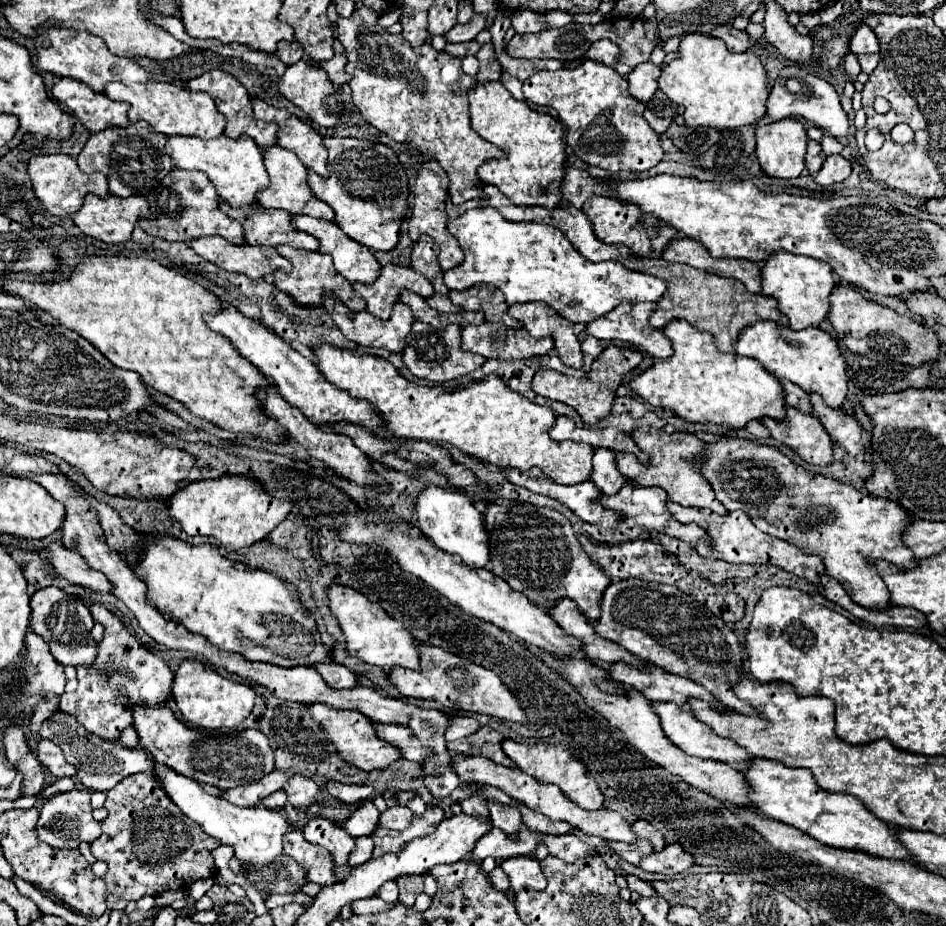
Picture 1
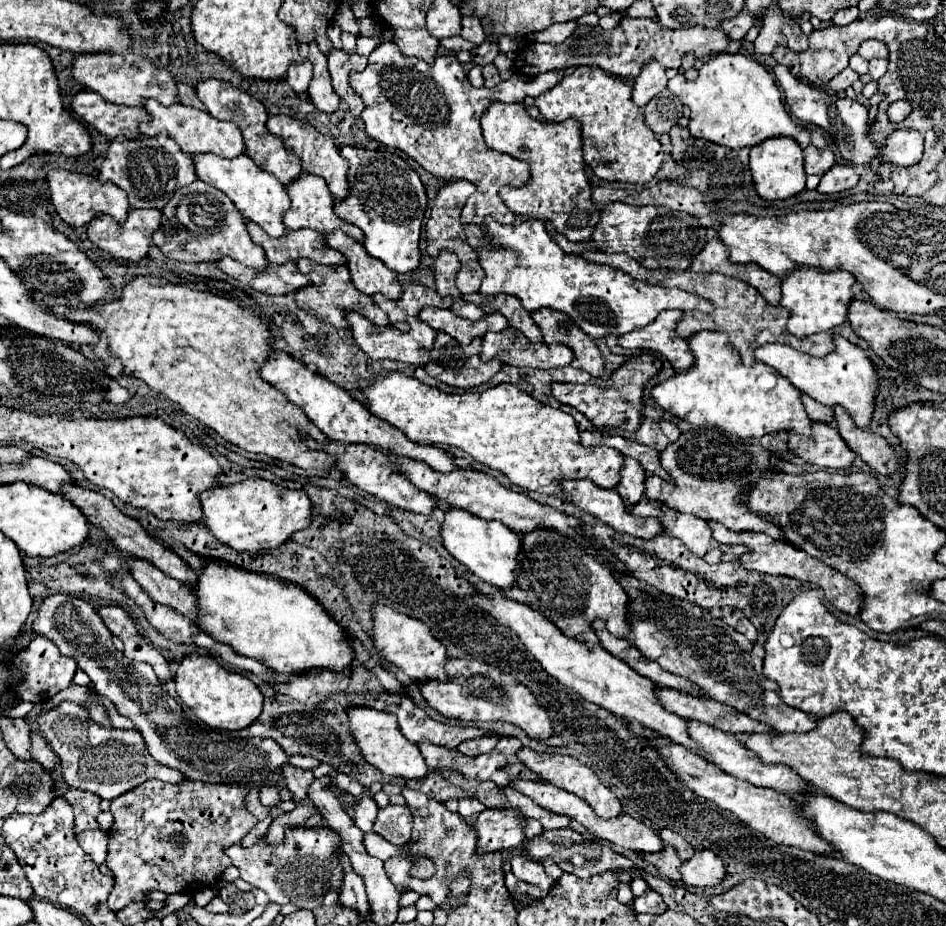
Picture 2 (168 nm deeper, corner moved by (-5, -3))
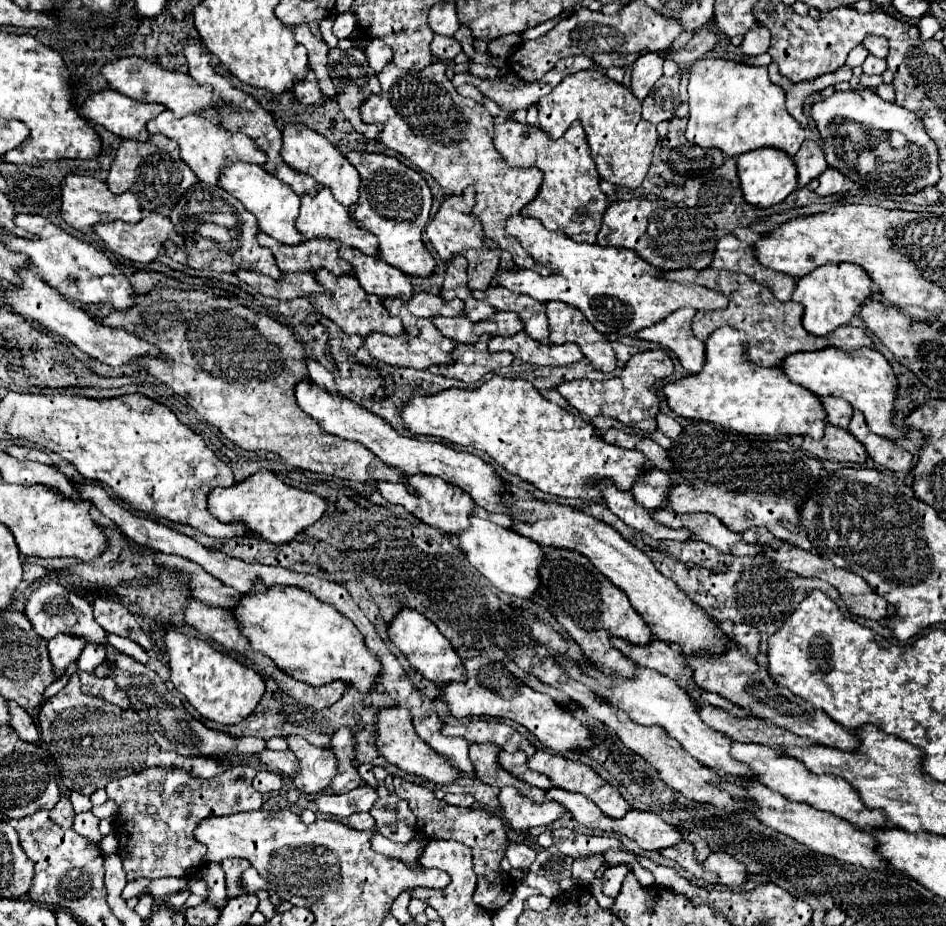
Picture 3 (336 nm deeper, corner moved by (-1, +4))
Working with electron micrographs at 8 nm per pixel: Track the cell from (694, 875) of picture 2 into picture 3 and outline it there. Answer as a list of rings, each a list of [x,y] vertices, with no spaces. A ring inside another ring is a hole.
[[[709,853],[707,861],[703,861],[703,869],[711,871],[719,877],[719,885],[721,887],[737,887],[747,879],[747,869],[745,865],[741,865],[739,861],[735,861],[731,855],[727,853]]]

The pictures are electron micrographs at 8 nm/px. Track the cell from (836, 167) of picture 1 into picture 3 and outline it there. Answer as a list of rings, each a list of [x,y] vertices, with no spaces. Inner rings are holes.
[[[827,169],[825,173],[819,175],[819,187],[817,187],[817,195],[835,195],[835,193],[845,193],[853,187],[853,181],[849,177],[843,177],[843,173],[839,173],[837,169]]]

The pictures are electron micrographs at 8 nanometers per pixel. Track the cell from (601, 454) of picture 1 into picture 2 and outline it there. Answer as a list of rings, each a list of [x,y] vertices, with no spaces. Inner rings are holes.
[[[625,458],[625,464],[623,464],[623,476],[621,476],[621,482],[619,482],[619,488],[615,488],[619,492],[619,496],[623,498],[623,502],[627,506],[635,506],[643,494],[645,494],[645,470],[643,466],[633,460],[633,458]]]

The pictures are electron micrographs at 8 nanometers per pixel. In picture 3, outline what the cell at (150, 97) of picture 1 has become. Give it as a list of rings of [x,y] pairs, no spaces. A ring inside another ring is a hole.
[[[165,109],[159,117],[151,119],[147,123],[147,131],[151,135],[155,133],[163,133],[169,139],[179,143],[181,149],[181,157],[183,161],[193,169],[193,173],[207,185],[215,185],[217,177],[219,177],[219,169],[227,163],[227,161],[247,161],[247,163],[255,163],[255,165],[263,165],[265,163],[265,153],[255,145],[255,141],[251,141],[245,133],[231,133],[215,123],[211,123],[209,119],[201,117],[201,115],[187,115],[187,117],[175,117],[175,113],[171,113],[169,109]]]

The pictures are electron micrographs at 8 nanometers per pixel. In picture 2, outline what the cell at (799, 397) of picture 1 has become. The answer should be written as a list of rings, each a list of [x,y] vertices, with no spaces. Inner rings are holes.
[[[803,394],[801,400],[803,400],[803,406],[805,406],[805,410],[807,410],[807,414],[809,414],[809,418],[811,418],[813,422],[825,422],[825,424],[831,424],[831,422],[835,420],[833,408],[831,408],[831,406],[823,406],[823,404],[811,400],[807,394]]]

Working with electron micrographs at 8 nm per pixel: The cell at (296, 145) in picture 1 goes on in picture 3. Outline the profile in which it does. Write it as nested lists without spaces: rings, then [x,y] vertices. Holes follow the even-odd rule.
[[[299,123],[285,125],[281,157],[289,167],[309,173],[317,183],[327,185],[341,205],[349,207],[349,205],[357,203],[357,199],[359,199],[359,173],[357,173],[357,169],[341,155],[339,149],[335,149],[335,145],[331,145],[323,135],[315,133],[313,129],[307,129],[307,125],[299,125]]]

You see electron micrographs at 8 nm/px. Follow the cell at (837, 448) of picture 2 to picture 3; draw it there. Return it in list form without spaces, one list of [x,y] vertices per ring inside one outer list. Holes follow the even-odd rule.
[[[825,425],[823,439],[803,437],[801,449],[813,453],[819,459],[829,461],[847,461],[847,463],[863,463],[867,459],[865,447],[845,429],[835,425]]]

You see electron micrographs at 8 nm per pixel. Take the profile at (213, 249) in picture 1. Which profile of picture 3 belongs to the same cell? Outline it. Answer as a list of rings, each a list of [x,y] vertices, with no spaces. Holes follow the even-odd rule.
[[[283,273],[281,281],[267,279],[265,283],[261,283],[259,293],[277,299],[293,299],[309,297],[311,293],[325,293],[325,289],[315,281],[311,273]]]

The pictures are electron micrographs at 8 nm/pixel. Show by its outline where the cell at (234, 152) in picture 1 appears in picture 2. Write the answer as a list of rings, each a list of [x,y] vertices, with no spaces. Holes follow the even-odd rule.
[[[199,156],[199,160],[193,160],[199,180],[223,190],[233,204],[239,208],[239,212],[259,224],[271,238],[279,238],[287,234],[287,228],[283,224],[283,214],[289,210],[291,200],[285,192],[285,186],[269,172],[263,172],[249,156],[239,156],[235,160],[223,160],[221,156]]]

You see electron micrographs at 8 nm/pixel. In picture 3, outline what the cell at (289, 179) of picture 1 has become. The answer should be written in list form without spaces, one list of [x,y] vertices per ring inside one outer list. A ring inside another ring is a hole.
[[[321,187],[315,195],[309,195],[309,193],[301,195],[301,209],[299,209],[299,217],[295,221],[295,227],[299,229],[301,235],[305,235],[305,239],[311,239],[311,237],[341,239],[341,243],[355,247],[365,255],[377,255],[377,239],[369,231],[359,229],[355,225],[355,221],[351,221],[347,207],[337,203],[327,187]]]

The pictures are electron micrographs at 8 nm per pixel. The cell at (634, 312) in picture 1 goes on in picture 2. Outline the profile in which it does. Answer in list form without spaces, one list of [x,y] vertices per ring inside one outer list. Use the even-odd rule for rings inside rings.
[[[679,310],[661,312],[653,324],[647,324],[647,328],[637,328],[635,332],[621,336],[619,346],[659,352],[673,364],[677,372],[685,372],[695,364],[695,358],[687,340],[679,338],[675,332],[677,322],[681,318],[683,318],[683,312]]]

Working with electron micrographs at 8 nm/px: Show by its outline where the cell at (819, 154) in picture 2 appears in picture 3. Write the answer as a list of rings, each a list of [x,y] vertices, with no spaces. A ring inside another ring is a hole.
[[[805,141],[793,157],[797,171],[799,171],[799,187],[805,187],[811,179],[819,177],[829,165],[823,157],[823,149],[815,141]]]

